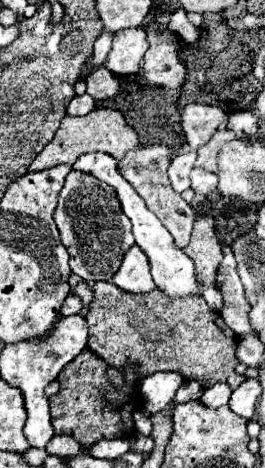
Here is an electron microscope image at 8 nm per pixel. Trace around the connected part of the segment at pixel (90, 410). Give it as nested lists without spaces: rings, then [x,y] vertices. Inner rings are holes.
[[[85,349],[75,357],[61,373],[59,373],[59,393],[53,395],[51,401],[51,421],[55,435],[71,435],[83,447],[91,447],[101,439],[117,439],[117,437],[131,437],[133,429],[133,411],[143,405],[139,399],[139,371],[125,369],[127,387],[123,391],[115,391],[105,377],[105,361],[99,359],[93,351]]]

